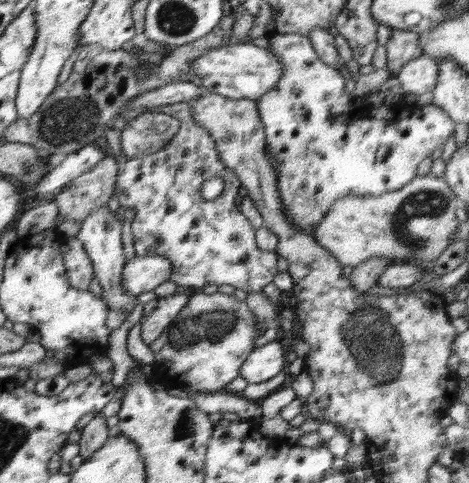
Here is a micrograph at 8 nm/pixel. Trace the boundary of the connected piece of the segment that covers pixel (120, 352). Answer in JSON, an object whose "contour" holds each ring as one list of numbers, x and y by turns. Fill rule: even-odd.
{"contour":[[138,302,125,321,117,329,111,330,109,335,109,347,105,354,113,362,114,373,111,384,118,388,125,383,129,370,139,365,129,355,126,346,130,329,140,322,141,315,143,314,143,305,144,303]]}

